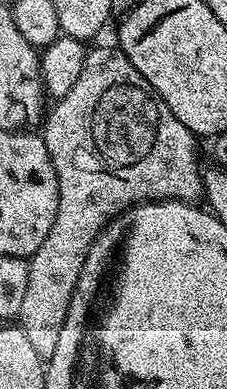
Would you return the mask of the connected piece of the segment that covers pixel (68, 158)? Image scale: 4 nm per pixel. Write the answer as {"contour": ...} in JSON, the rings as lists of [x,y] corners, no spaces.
{"contour":[[[111,47],[111,49],[91,48],[86,54],[84,69],[80,71],[80,76],[76,78],[72,91],[68,91],[66,97],[57,98],[55,105],[58,106],[55,109],[53,106],[49,110],[48,116],[44,121],[44,130],[46,129],[44,140],[48,147],[48,155],[52,159],[52,167],[56,167],[56,175],[58,176],[58,210],[56,211],[56,219],[52,223],[52,231],[48,231],[44,243],[40,243],[40,247],[34,252],[33,257],[29,258],[28,283],[25,288],[24,297],[21,300],[20,311],[16,318],[17,324],[24,331],[24,335],[28,335],[28,340],[32,342],[36,355],[40,355],[44,359],[50,358],[52,351],[56,351],[56,339],[60,335],[64,319],[69,316],[68,307],[73,302],[80,275],[86,269],[86,257],[96,245],[106,225],[114,220],[119,213],[126,212],[132,205],[146,202],[153,203],[163,199],[193,202],[195,200],[194,196],[197,193],[199,196],[204,189],[204,173],[201,168],[198,170],[197,143],[199,144],[199,142],[196,140],[195,134],[191,133],[188,127],[184,127],[178,122],[176,115],[172,115],[172,111],[164,103],[161,95],[151,87],[148,79],[144,79],[144,75],[140,75],[140,71],[136,71],[136,67],[132,67],[132,63],[125,57],[121,49],[117,47]]]}

